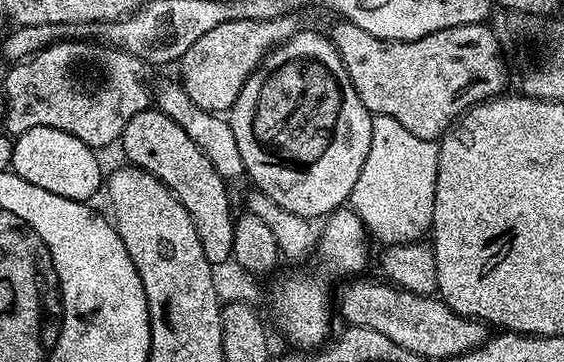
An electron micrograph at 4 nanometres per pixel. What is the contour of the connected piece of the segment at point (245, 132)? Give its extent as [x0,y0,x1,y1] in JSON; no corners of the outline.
[229,29,372,221]

